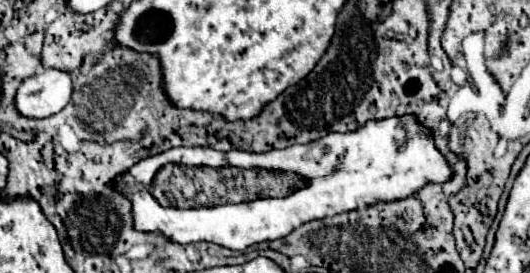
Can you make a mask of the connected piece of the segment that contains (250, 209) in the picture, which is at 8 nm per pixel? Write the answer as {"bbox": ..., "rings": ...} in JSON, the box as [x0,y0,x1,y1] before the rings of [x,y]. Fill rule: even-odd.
{"bbox":[118,115,452,251],"rings":[[[404,115],[404,117],[386,117],[380,121],[366,121],[360,129],[348,131],[348,133],[328,133],[316,141],[304,143],[304,145],[290,145],[284,149],[272,149],[268,153],[246,153],[246,151],[216,151],[208,147],[174,147],[170,151],[164,151],[160,155],[148,157],[140,163],[136,163],[130,171],[126,171],[118,179],[118,189],[132,201],[132,213],[134,213],[134,227],[138,231],[160,231],[168,235],[176,243],[196,243],[196,241],[210,241],[218,243],[226,249],[244,251],[246,247],[252,247],[262,241],[274,241],[282,239],[288,233],[292,233],[296,227],[324,217],[334,217],[344,211],[358,209],[358,205],[374,205],[374,203],[392,203],[406,199],[414,193],[418,193],[424,185],[430,183],[444,183],[452,179],[452,169],[446,161],[446,157],[436,149],[434,135],[430,129],[422,127],[422,123],[416,119],[416,115]],[[168,163],[186,163],[186,165],[206,165],[206,167],[246,167],[246,169],[276,169],[276,171],[294,171],[306,177],[308,185],[294,191],[292,195],[284,199],[256,199],[248,203],[238,205],[220,205],[220,207],[200,207],[200,209],[172,209],[162,207],[152,193],[148,193],[148,185],[152,185],[152,173],[160,169],[160,165]]]}

